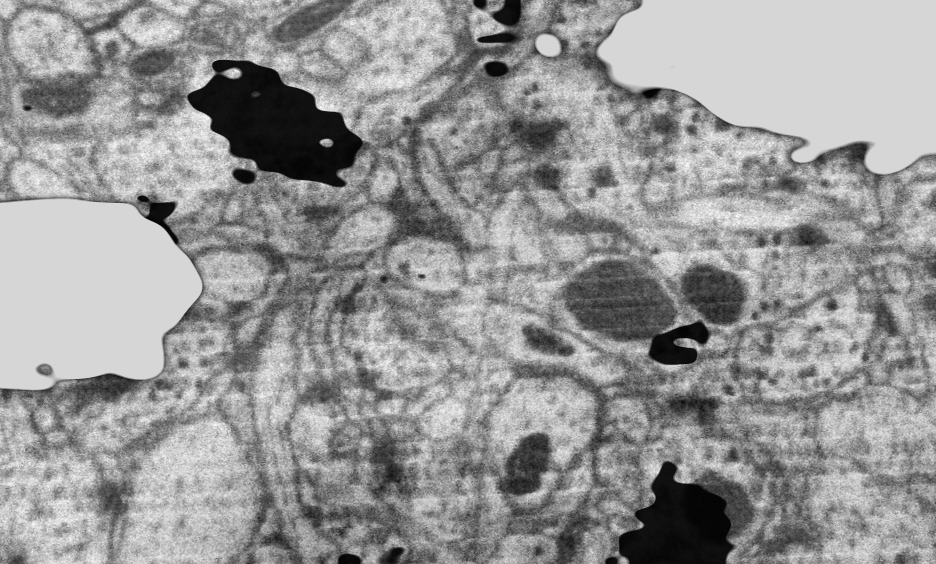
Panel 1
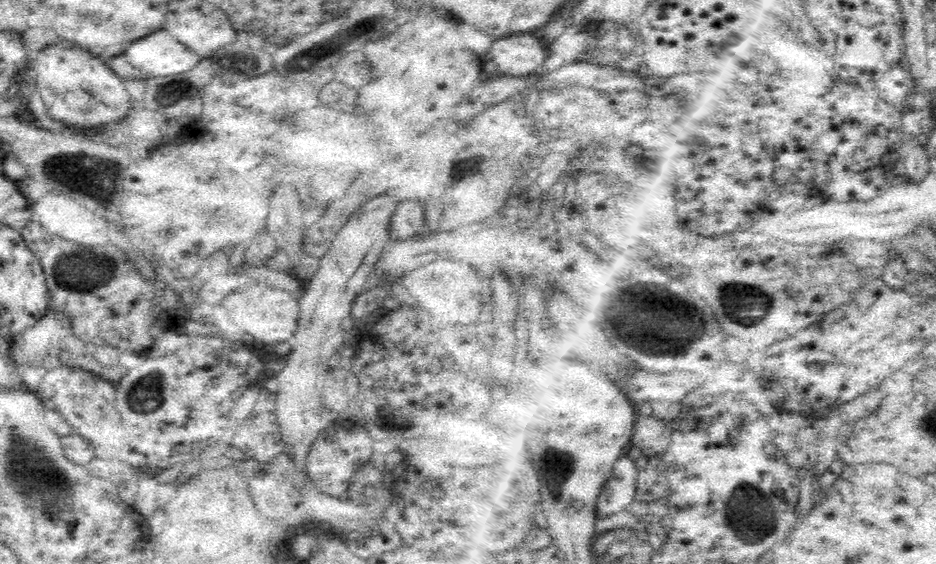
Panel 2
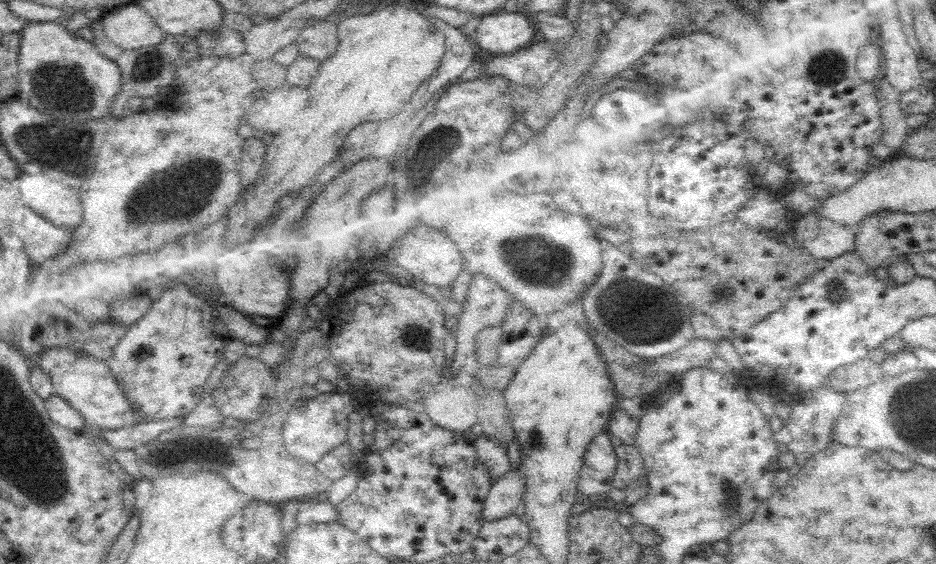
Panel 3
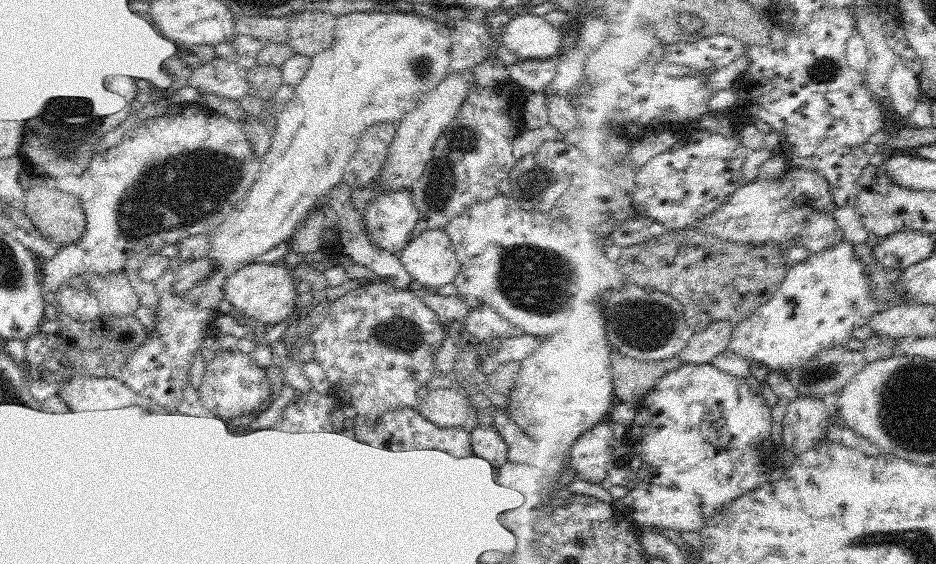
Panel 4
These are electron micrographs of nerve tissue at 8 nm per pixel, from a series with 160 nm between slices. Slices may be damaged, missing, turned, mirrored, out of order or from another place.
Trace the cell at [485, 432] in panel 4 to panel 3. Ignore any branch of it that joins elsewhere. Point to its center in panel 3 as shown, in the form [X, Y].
[494, 456]

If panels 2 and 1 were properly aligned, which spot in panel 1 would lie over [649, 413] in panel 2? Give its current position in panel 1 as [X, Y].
[618, 400]

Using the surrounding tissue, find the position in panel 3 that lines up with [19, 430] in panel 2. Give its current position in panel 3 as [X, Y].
[1, 396]

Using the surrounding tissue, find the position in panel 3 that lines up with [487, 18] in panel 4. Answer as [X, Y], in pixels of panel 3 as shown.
[472, 20]

